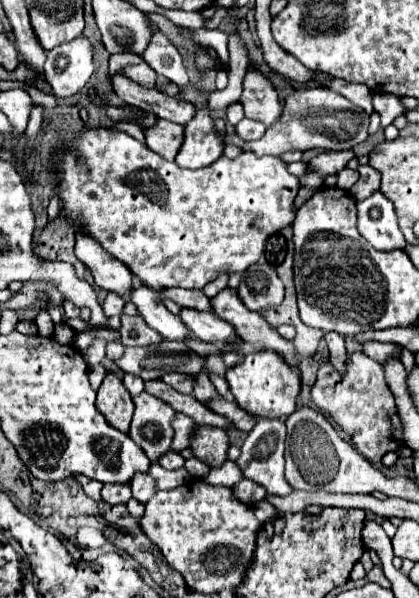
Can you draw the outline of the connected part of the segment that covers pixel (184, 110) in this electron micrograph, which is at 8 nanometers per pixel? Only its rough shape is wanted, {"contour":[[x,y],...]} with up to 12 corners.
{"contour":[[119,74],[113,92],[121,102],[185,124],[193,104],[169,98]]}

